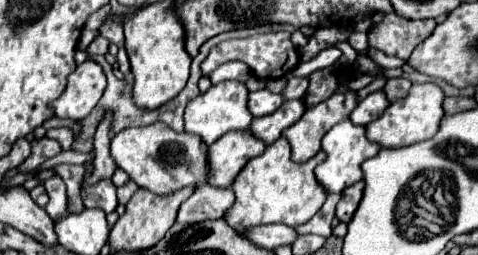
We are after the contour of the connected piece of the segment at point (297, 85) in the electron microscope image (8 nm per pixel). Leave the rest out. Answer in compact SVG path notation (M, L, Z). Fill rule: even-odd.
M290 76L288 90L284 90L284 98L286 98L286 100L292 100L292 98L302 98L302 94L306 94L306 90L308 90L308 76L306 76L306 78Z

